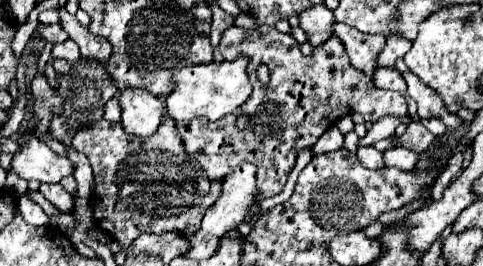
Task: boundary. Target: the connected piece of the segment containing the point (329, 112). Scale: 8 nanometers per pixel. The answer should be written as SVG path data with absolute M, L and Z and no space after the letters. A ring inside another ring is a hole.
M260 25L254 29L244 27L230 27L220 41L220 53L226 61L234 61L236 57L246 55L248 65L252 67L252 97L220 121L206 121L206 119L192 119L188 123L176 123L176 130L180 133L186 151L202 165L210 179L224 179L238 163L254 163L258 167L258 187L260 199L278 195L294 169L296 155L304 147L312 147L318 137L334 125L340 117L350 113L360 113L366 121L376 123L384 115L392 117L406 117L406 101L400 93L394 91L380 91L372 85L372 81L358 69L352 67L348 53L344 53L344 45L338 37L330 37L324 45L316 47L312 55L302 55L296 39L292 35L280 33L276 27ZM266 63L270 69L270 81L264 87L256 79L256 67ZM240 115L248 115L252 119L272 121L282 119L280 127L276 125L254 125L252 129L240 131L236 127L236 119Z

